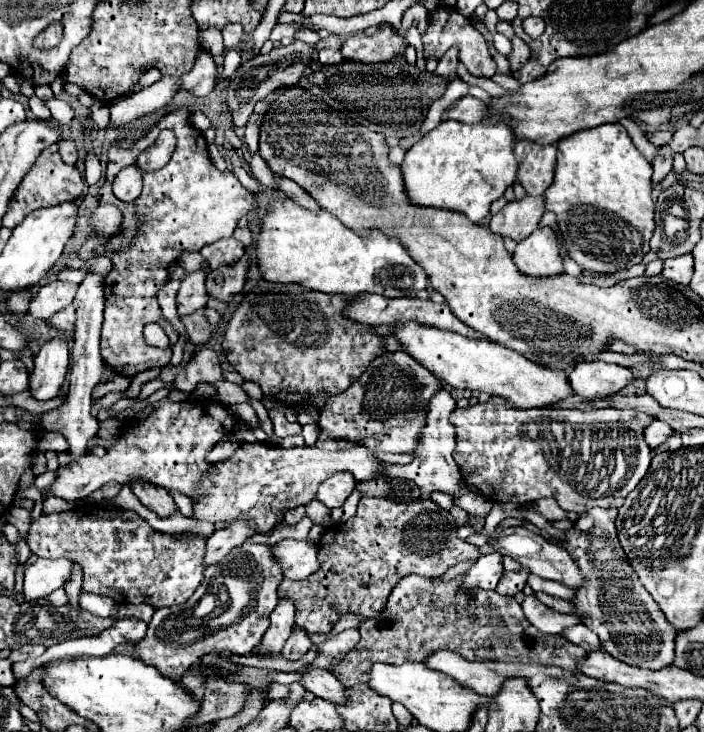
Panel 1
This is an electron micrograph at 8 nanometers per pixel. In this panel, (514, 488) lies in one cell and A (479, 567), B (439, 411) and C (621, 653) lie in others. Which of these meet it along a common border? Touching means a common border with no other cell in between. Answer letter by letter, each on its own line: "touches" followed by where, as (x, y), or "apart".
A: apart
B: touches (455, 442)
C: touches (599, 506)

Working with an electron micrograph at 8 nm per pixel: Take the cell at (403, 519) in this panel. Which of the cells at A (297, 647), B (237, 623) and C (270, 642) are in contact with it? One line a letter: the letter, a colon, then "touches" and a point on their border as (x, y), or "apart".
A: touches (304, 630)
B: touches (278, 587)
C: touches (293, 605)

